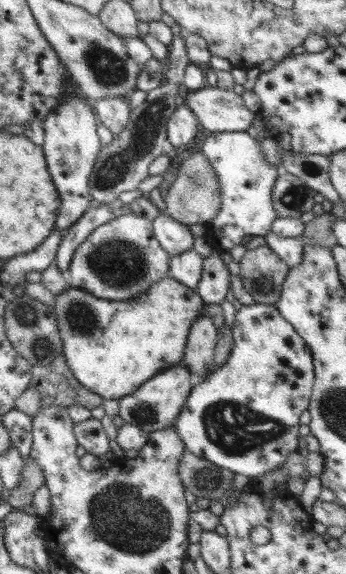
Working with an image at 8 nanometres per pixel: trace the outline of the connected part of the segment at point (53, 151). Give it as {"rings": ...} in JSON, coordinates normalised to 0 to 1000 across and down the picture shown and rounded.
{"rings":[[[208,138],[191,143],[188,160],[176,166],[168,183],[159,183],[121,211],[130,228],[121,254],[133,284],[176,347],[173,371],[162,382],[162,399],[173,402],[188,402],[220,389],[260,361],[260,301],[295,254],[280,233],[280,216],[283,207],[263,176]]]}

